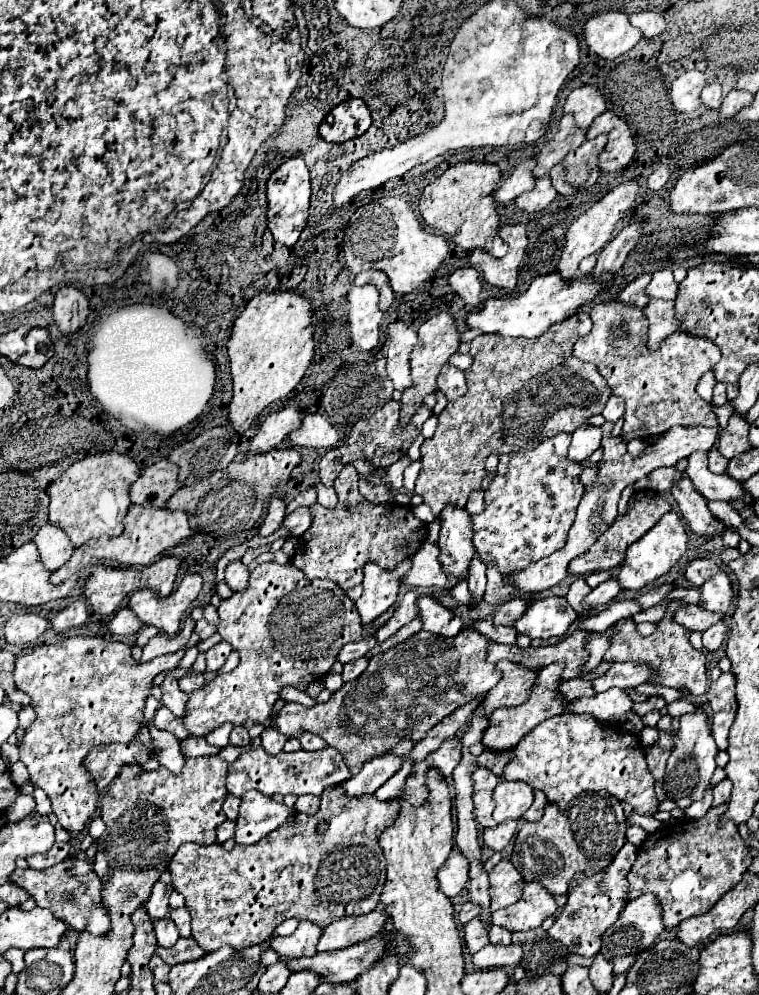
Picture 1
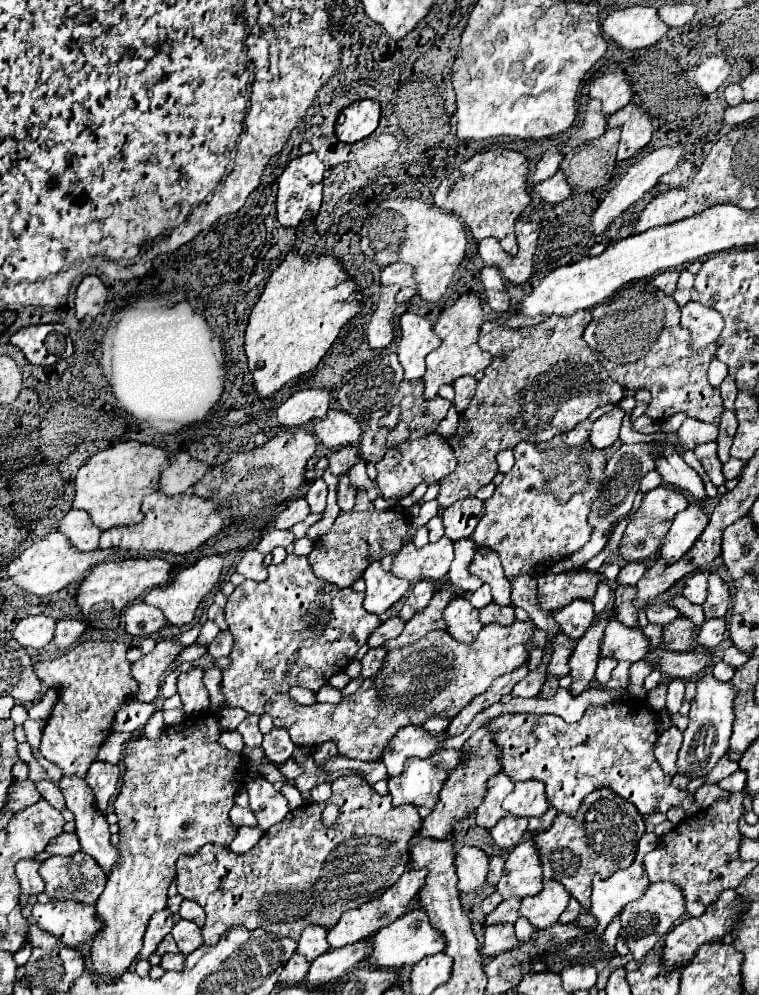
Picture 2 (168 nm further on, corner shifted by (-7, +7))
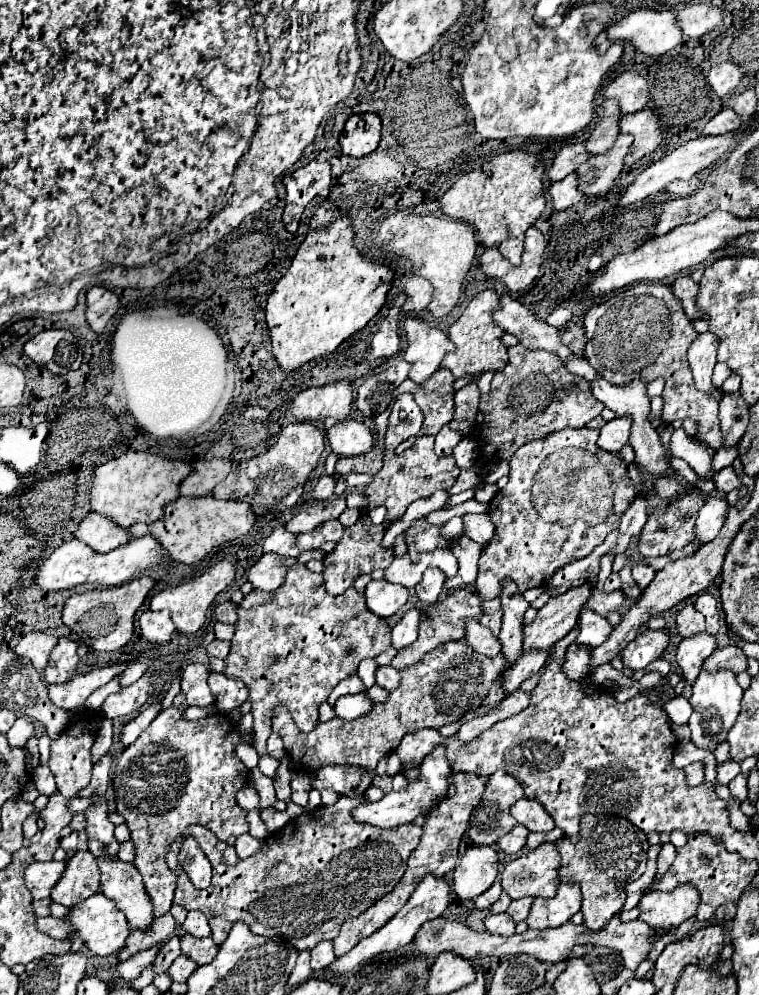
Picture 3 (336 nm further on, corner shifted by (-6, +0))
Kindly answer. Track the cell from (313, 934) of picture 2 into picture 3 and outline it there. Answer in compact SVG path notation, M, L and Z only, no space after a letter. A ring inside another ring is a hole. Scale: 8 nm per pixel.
M319 942L319 944L311 950L311 968L313 968L313 970L323 970L323 968L327 968L333 960L335 960L335 954L333 954L333 944L331 944L331 942Z

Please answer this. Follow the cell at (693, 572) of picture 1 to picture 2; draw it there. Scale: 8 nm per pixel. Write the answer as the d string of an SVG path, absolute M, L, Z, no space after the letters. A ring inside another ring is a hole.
M698 571L690 577L686 577L682 593L690 603L696 603L696 605L704 603L706 595L708 595L708 577L710 577L710 571Z

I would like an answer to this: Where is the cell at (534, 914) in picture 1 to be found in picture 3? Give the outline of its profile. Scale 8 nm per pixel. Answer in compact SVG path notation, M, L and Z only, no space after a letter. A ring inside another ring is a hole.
M561 884L555 898L535 898L531 914L527 916L529 928L543 930L563 926L581 910L581 890L577 884Z

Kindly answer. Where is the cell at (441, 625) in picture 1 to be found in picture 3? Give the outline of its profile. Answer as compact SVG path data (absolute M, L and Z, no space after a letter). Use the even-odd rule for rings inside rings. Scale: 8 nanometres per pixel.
M477 620L467 622L467 634L465 634L467 644L477 650L479 654L485 656L497 656L501 652L501 640L493 636L493 632L485 626L481 626Z

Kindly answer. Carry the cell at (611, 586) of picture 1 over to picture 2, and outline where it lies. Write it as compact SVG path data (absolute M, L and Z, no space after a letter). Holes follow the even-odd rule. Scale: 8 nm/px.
M640 561L626 563L626 565L620 569L620 573L618 573L618 577L616 577L616 583L618 583L618 585L636 585L638 579L644 575L644 571L646 571L646 565L640 563Z

